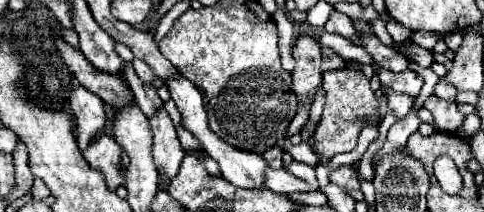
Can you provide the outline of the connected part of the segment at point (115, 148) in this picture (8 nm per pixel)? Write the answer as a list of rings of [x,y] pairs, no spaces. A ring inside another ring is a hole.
[[[98,135],[84,151],[84,159],[88,159],[90,165],[96,165],[96,169],[104,173],[110,191],[124,185],[124,171],[118,167],[120,153],[122,147],[112,137],[104,135]]]

